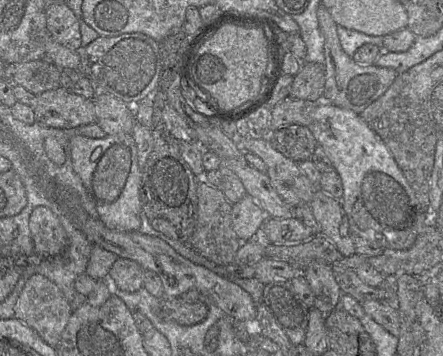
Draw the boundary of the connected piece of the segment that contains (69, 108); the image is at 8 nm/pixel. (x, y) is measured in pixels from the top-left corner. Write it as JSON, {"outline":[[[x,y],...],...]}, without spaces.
{"outline":[[[59,86],[34,98],[36,122],[53,128],[75,128],[97,122],[94,102]]]}

